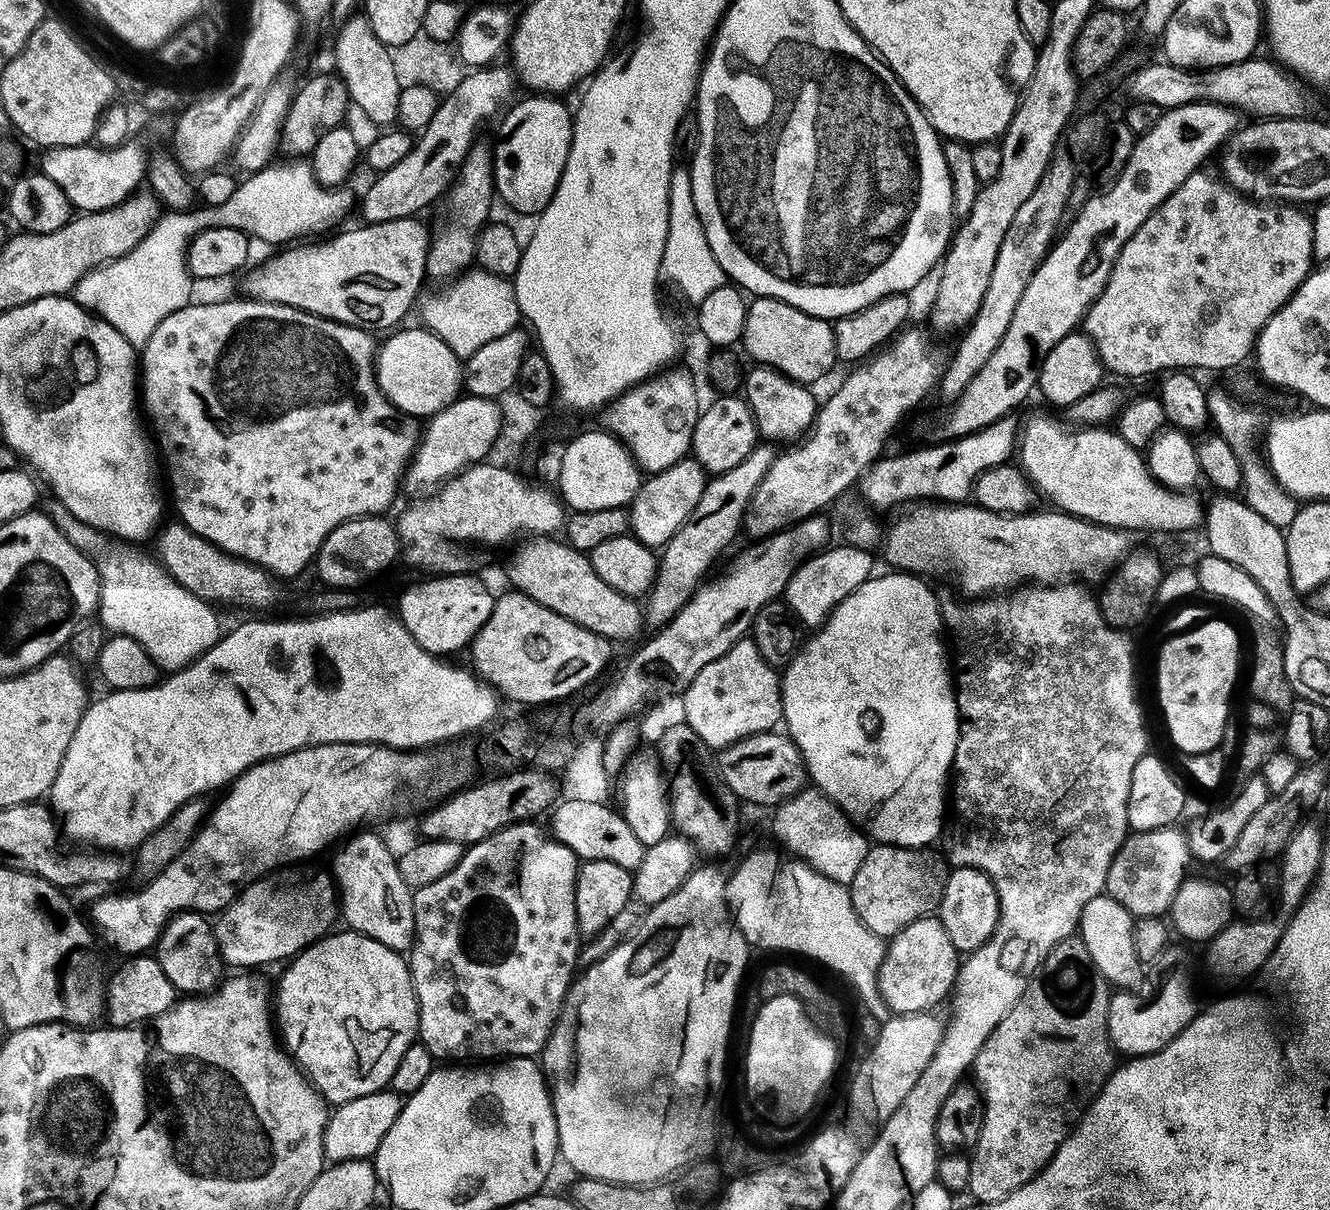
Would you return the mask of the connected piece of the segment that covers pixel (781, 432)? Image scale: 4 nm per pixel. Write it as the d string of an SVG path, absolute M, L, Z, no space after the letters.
M752 366L743 377L742 392L756 420L757 433L763 439L765 436L768 440L799 441L811 429L818 411L818 399L812 391L773 368Z

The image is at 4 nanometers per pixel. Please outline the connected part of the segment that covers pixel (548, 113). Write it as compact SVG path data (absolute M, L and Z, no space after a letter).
M548 94L529 97L529 100L517 99L503 113L504 121L496 132L492 173L496 179L496 196L504 199L514 211L535 217L544 211L558 190L572 145L574 116L570 108L568 112L567 106L560 101L563 99Z

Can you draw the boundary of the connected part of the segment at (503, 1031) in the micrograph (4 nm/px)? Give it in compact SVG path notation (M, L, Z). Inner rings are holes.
M525 822L511 824L486 838L482 842L465 847L463 856L448 873L442 874L429 885L422 885L412 894L414 902L414 926L416 931L412 937L412 946L407 953L408 969L412 975L412 985L416 991L418 1002L419 1043L430 1050L430 1054L440 1062L476 1062L479 1056L488 1058L511 1058L527 1056L536 1058L543 1053L556 1021L566 1003L568 989L573 983L572 971L576 968L576 955L582 952L582 937L576 927L576 911L574 910L574 886L578 858L566 846L562 846L547 831L539 828L539 823Z

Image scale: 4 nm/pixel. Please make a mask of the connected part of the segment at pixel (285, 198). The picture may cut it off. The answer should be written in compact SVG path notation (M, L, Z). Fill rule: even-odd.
M305 159L287 162L288 164L271 163L244 178L248 180L241 179L227 202L200 206L200 209L197 207L195 210L172 210L169 211L169 216L161 215L149 232L126 255L85 273L74 289L76 303L99 316L101 320L105 320L110 326L114 326L114 330L118 330L118 334L122 334L122 338L129 340L132 345L143 346L150 342L150 334L158 330L158 322L162 322L162 318L174 314L174 310L182 310L193 299L194 280L189 273L186 257L189 244L200 233L207 232L210 228L237 228L257 241L260 239L268 244L280 244L283 240L294 239L295 236L331 231L335 220L344 217L350 210L344 190L329 190L321 186L314 175L311 163Z

